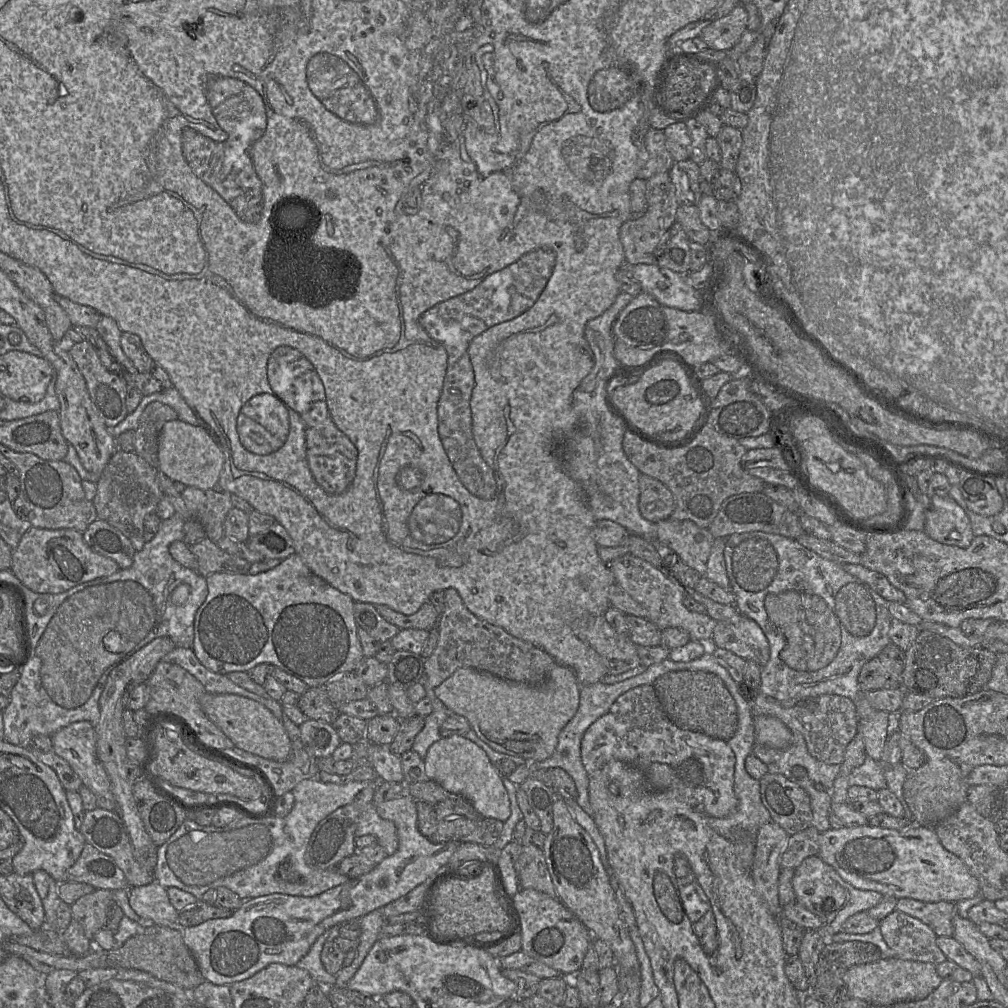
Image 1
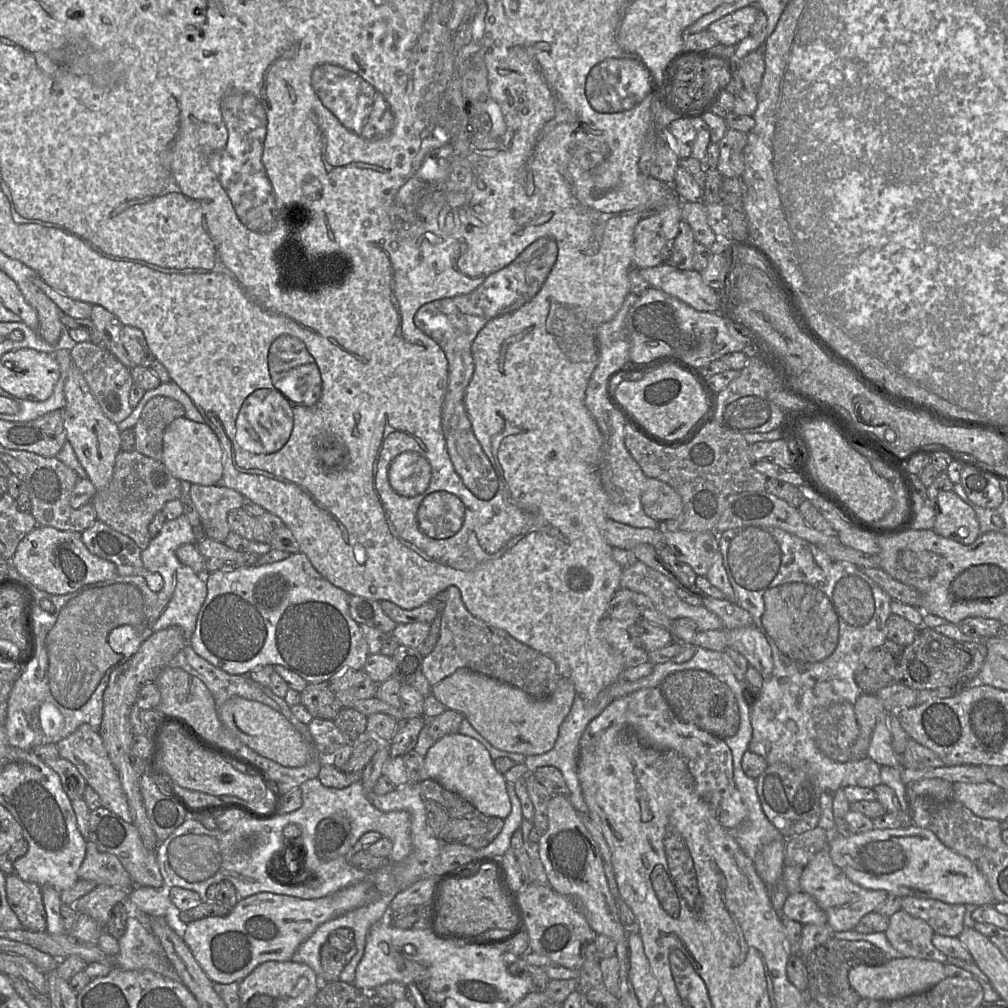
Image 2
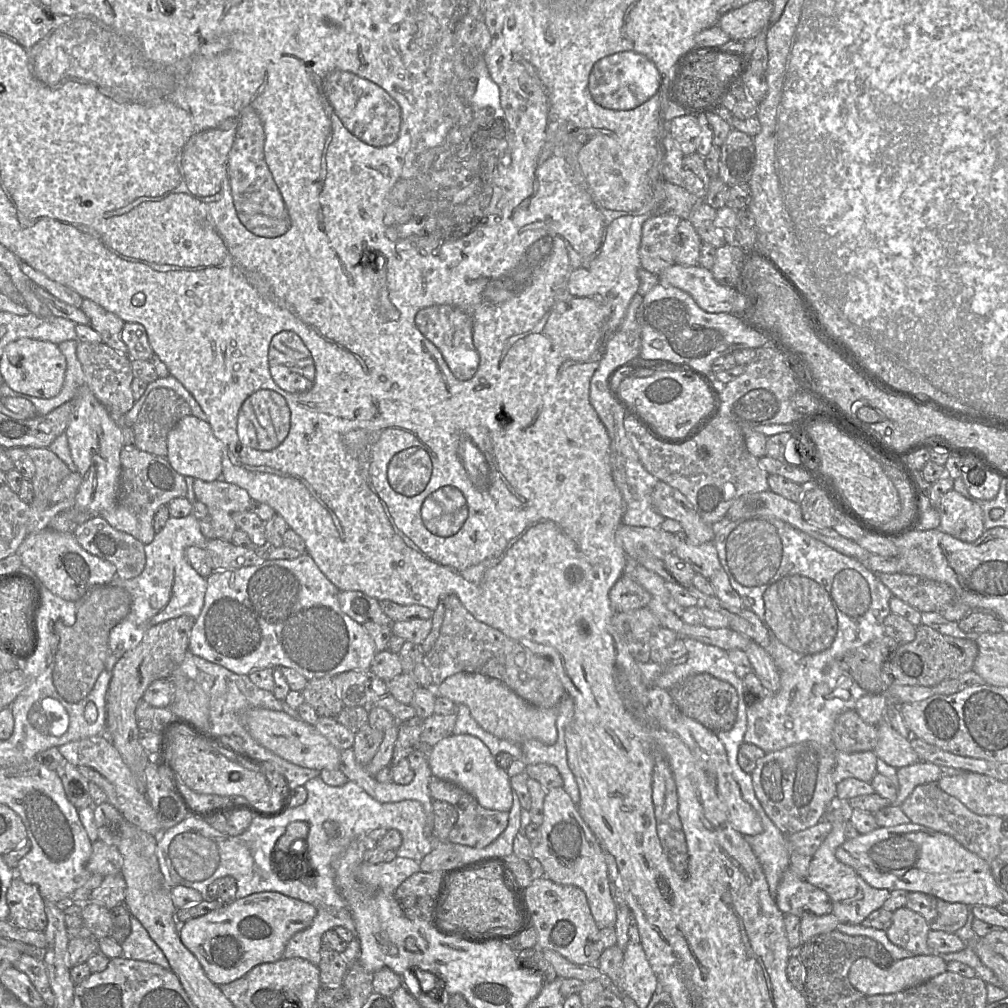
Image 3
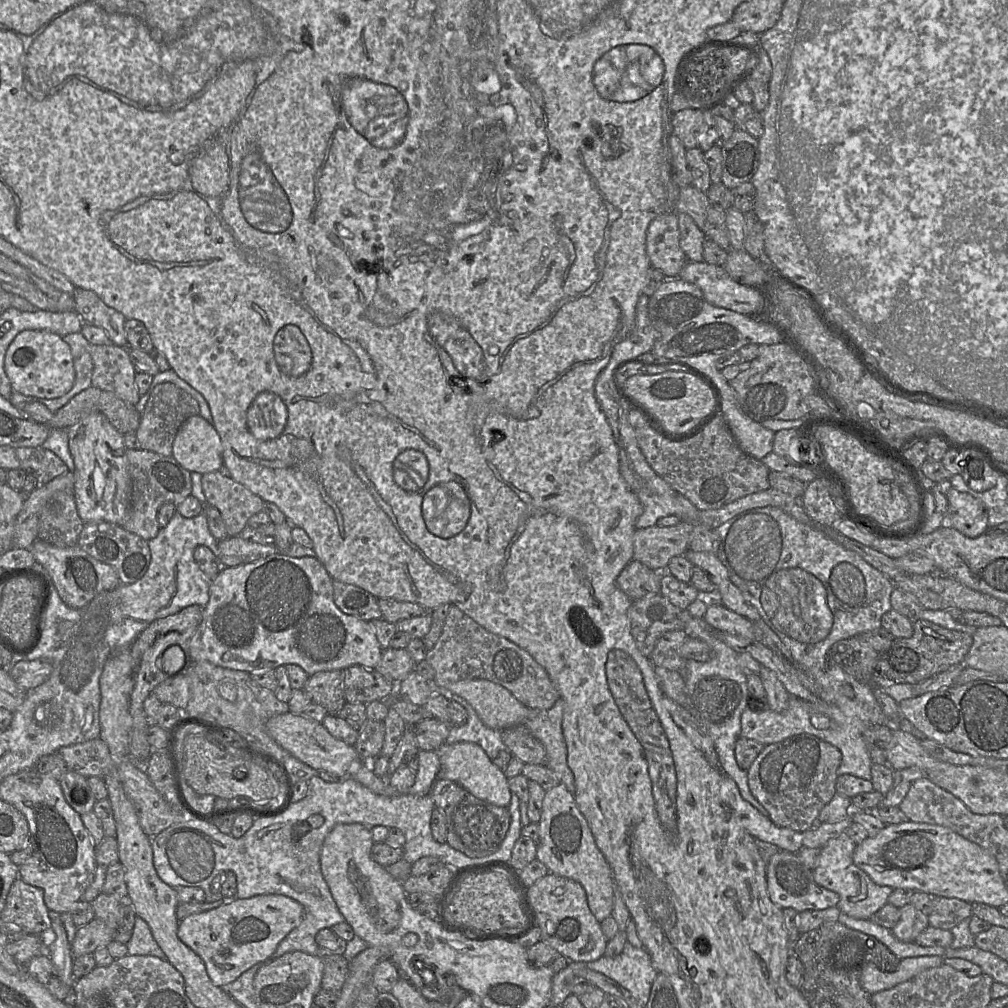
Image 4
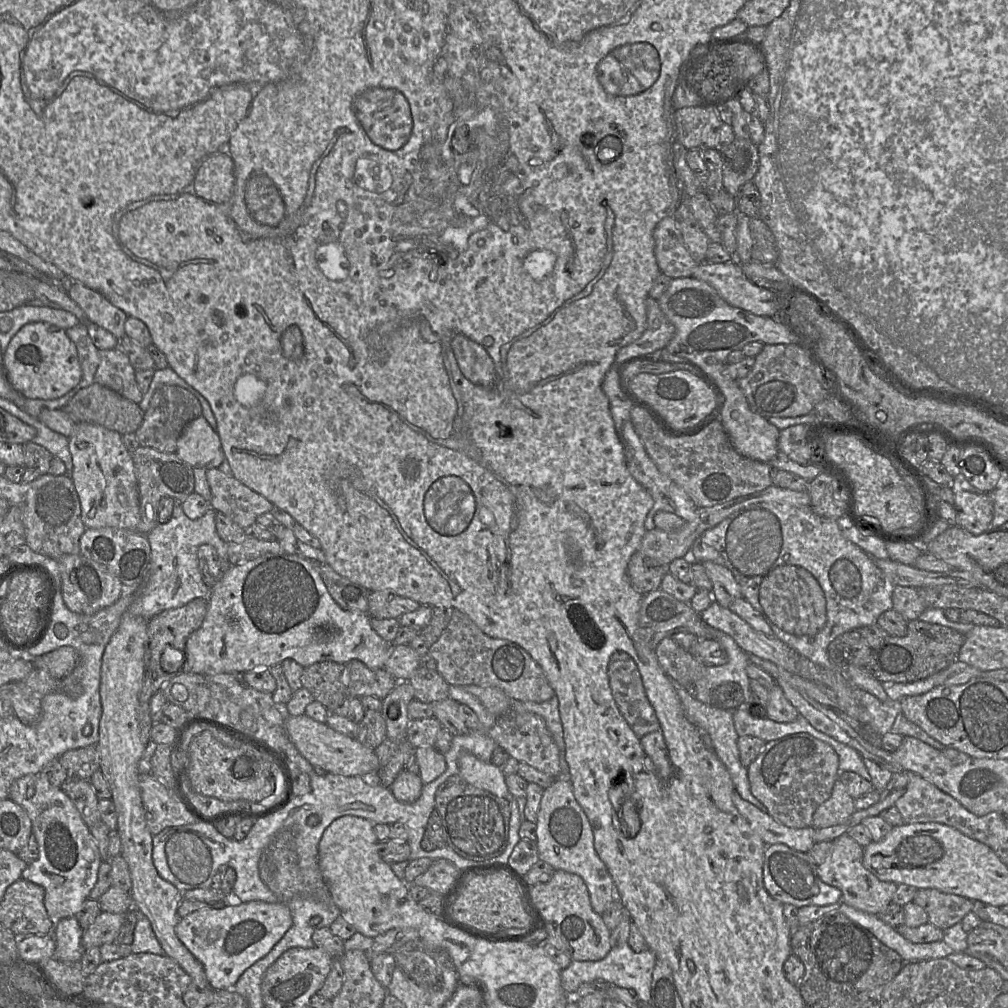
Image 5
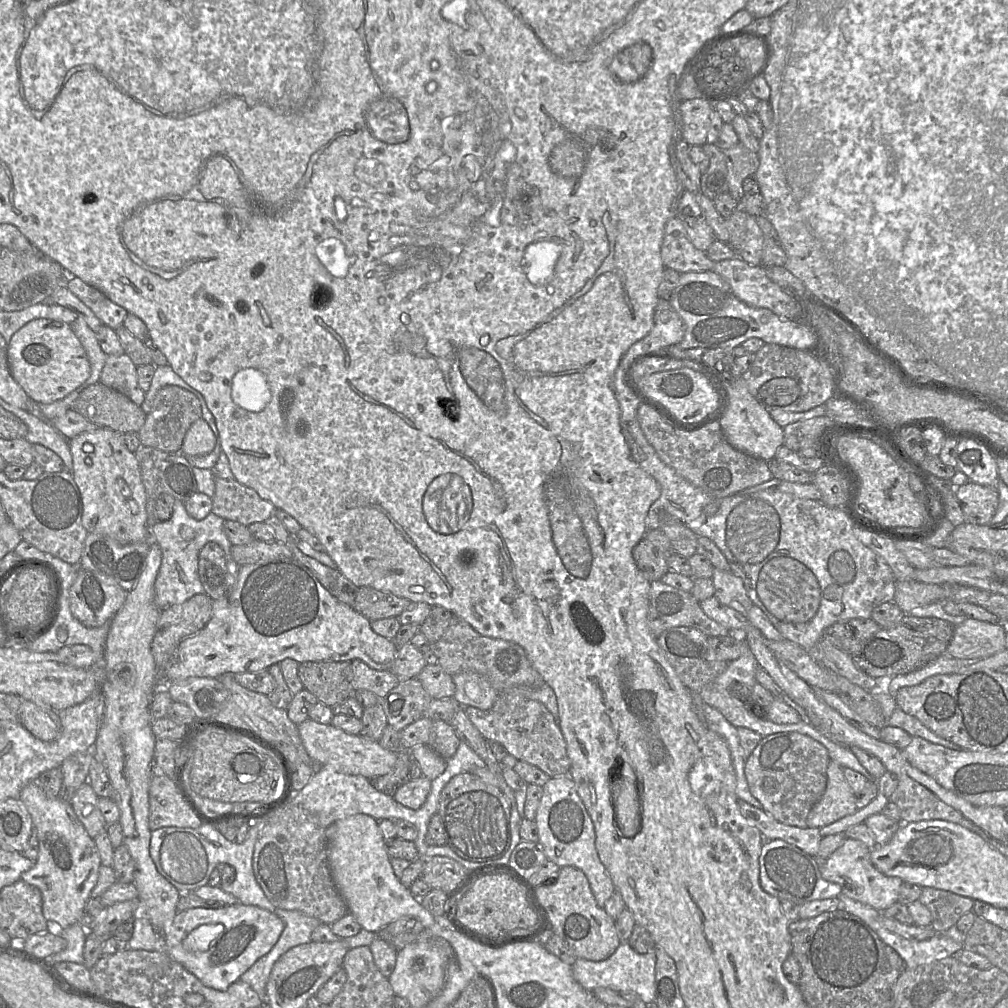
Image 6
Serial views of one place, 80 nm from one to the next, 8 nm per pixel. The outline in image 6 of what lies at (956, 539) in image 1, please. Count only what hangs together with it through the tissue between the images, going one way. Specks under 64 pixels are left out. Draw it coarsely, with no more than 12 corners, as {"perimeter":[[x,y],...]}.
{"perimeter":[[995,485],[955,488],[965,523],[989,524],[998,508]]}

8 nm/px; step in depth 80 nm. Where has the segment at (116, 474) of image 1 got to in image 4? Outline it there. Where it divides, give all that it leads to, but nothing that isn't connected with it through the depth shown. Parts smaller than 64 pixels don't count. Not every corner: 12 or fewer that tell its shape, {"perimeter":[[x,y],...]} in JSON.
{"perimeter":[[126,449],[131,504],[121,526],[149,541],[159,508],[191,495],[172,456]]}

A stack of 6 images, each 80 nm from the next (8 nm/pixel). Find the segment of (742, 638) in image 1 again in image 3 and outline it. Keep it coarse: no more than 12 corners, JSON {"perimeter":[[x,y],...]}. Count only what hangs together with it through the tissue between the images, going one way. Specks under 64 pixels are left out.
{"perimeter":[[754,641],[743,651],[766,693],[780,689],[770,654]]}

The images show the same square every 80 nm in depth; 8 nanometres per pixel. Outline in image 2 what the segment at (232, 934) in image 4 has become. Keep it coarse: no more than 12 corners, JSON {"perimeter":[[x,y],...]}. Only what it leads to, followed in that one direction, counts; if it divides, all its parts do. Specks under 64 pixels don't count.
{"perimeter":[[369,881],[317,899],[261,892],[182,939],[211,981],[292,961]]}

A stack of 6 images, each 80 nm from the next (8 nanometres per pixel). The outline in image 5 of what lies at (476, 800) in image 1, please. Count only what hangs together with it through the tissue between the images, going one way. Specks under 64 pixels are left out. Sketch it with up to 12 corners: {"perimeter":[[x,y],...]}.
{"perimeter":[[468,751],[458,757],[469,784],[506,798],[502,769]]}

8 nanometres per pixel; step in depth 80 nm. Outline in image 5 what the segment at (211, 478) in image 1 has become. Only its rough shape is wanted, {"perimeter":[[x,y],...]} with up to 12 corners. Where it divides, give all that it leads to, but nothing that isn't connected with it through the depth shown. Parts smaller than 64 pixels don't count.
{"perimeter":[[203,416],[189,422],[176,455],[206,467],[221,441]]}

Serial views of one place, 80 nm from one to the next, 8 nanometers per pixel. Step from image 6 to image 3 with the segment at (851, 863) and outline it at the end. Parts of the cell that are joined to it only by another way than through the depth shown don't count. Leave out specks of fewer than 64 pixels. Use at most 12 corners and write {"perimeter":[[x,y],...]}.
{"perimeter":[[837,796],[832,830],[805,879],[827,893],[839,922],[861,924],[891,891],[836,858],[851,810]]}

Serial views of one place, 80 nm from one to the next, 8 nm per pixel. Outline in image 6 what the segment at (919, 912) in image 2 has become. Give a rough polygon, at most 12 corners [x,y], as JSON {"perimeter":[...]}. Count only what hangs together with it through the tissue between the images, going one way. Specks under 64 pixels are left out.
{"perimeter":[[922,887],[918,899],[931,913],[931,927],[945,932],[974,900]]}

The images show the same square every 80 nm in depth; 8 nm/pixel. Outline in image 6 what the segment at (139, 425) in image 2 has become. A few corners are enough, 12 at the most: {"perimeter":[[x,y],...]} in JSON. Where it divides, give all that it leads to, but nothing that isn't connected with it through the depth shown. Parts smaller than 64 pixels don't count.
{"perimeter":[[164,386],[137,435],[142,446],[181,453],[202,418],[199,399]]}

